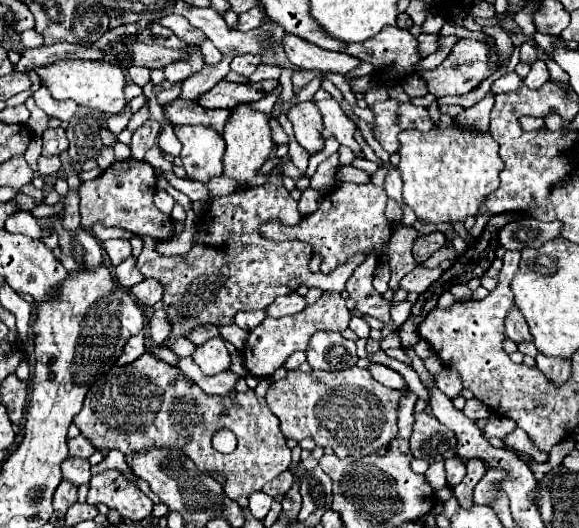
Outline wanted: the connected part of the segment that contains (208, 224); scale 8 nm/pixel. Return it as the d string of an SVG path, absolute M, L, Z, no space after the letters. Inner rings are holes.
M270 179L264 185L252 187L250 191L244 193L230 193L226 197L218 197L210 203L210 209L198 217L198 237L196 245L190 253L182 257L162 257L154 251L156 239L152 237L142 237L144 239L144 249L138 257L138 269L142 275L154 277L162 283L164 287L164 311L168 313L172 331L168 335L168 341L176 341L180 337L186 337L192 329L206 325L206 323L234 323L234 315L238 311L254 311L254 309L264 309L270 305L278 295L288 295L294 293L300 285L306 287L318 287L322 291L344 291L344 285L348 277L352 275L354 267L364 261L364 255L358 253L346 261L344 267L338 267L332 275L324 273L312 273L308 263L312 259L312 245L304 241L270 241L260 233L260 227L272 219L282 221L284 225L298 225L302 221L302 215L298 211L298 203L290 197L290 191L282 185L280 179Z

